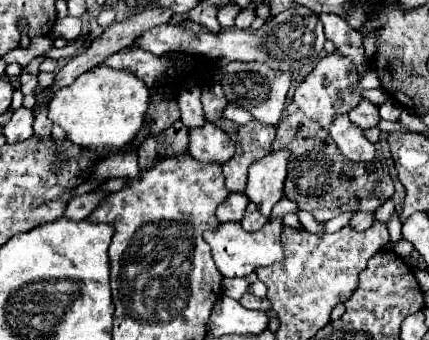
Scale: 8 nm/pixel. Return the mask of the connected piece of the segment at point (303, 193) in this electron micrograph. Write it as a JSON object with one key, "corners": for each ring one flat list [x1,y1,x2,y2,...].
{"corners":[[301,110,285,114,277,124,273,150,289,148,289,172,285,180,285,196,299,204,301,210,313,214,317,222,327,222,343,212,375,212,387,198,393,196,393,180,383,172,379,160,353,162,339,154,329,132,317,122,305,118]]}

